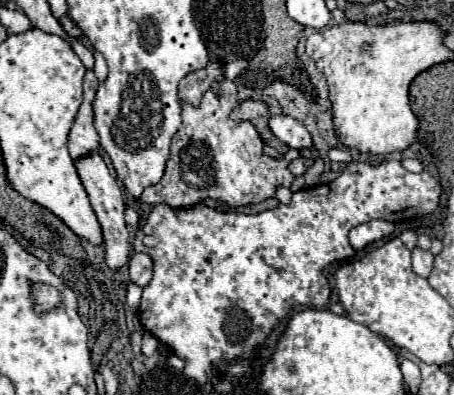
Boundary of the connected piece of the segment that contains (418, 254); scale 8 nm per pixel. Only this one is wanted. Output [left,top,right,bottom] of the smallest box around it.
[413,248,433,278]

